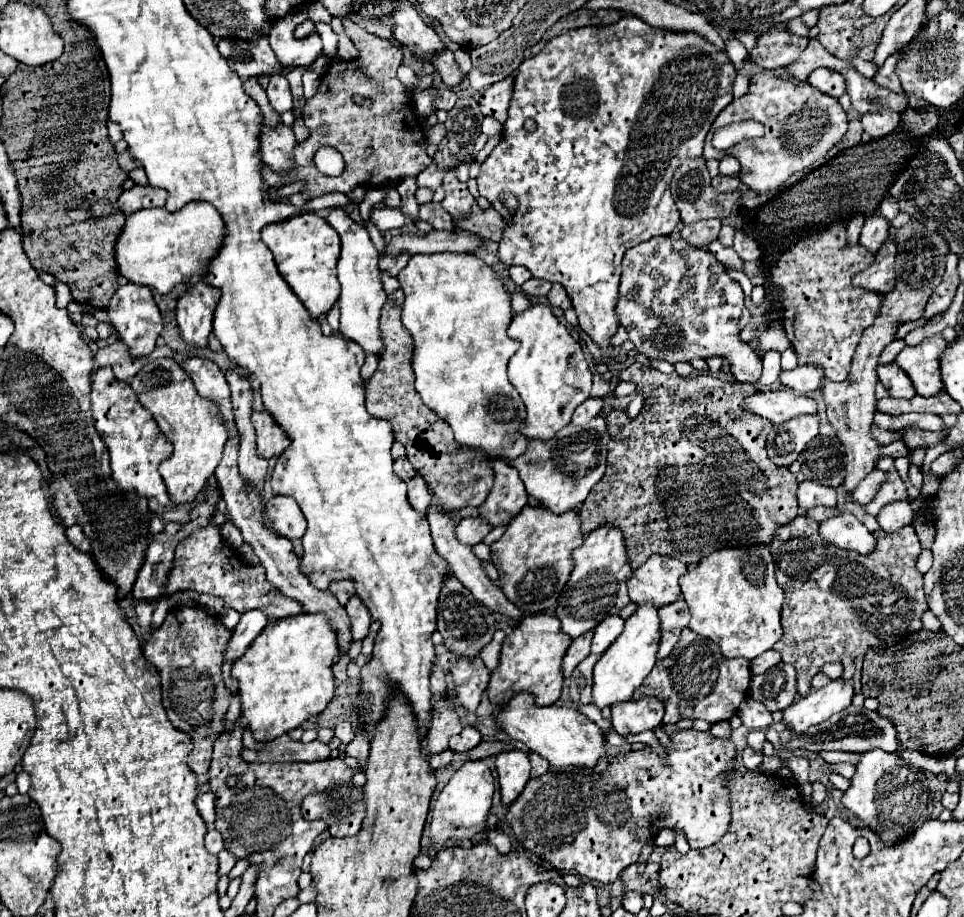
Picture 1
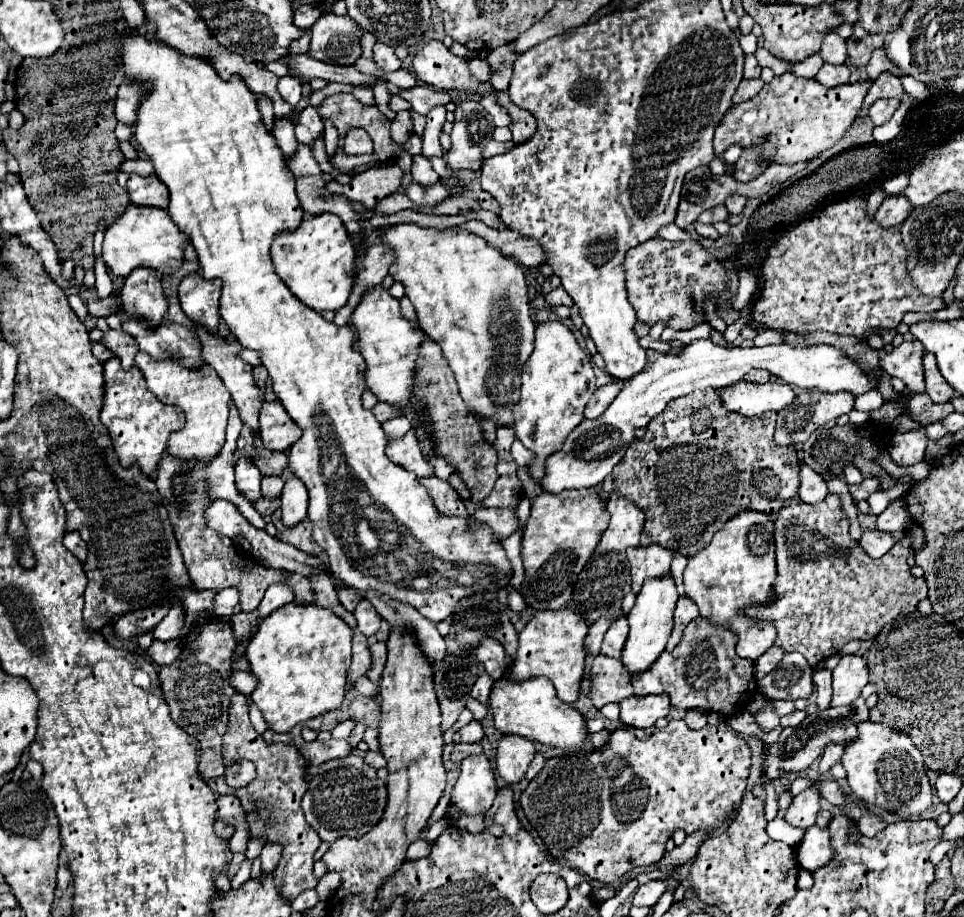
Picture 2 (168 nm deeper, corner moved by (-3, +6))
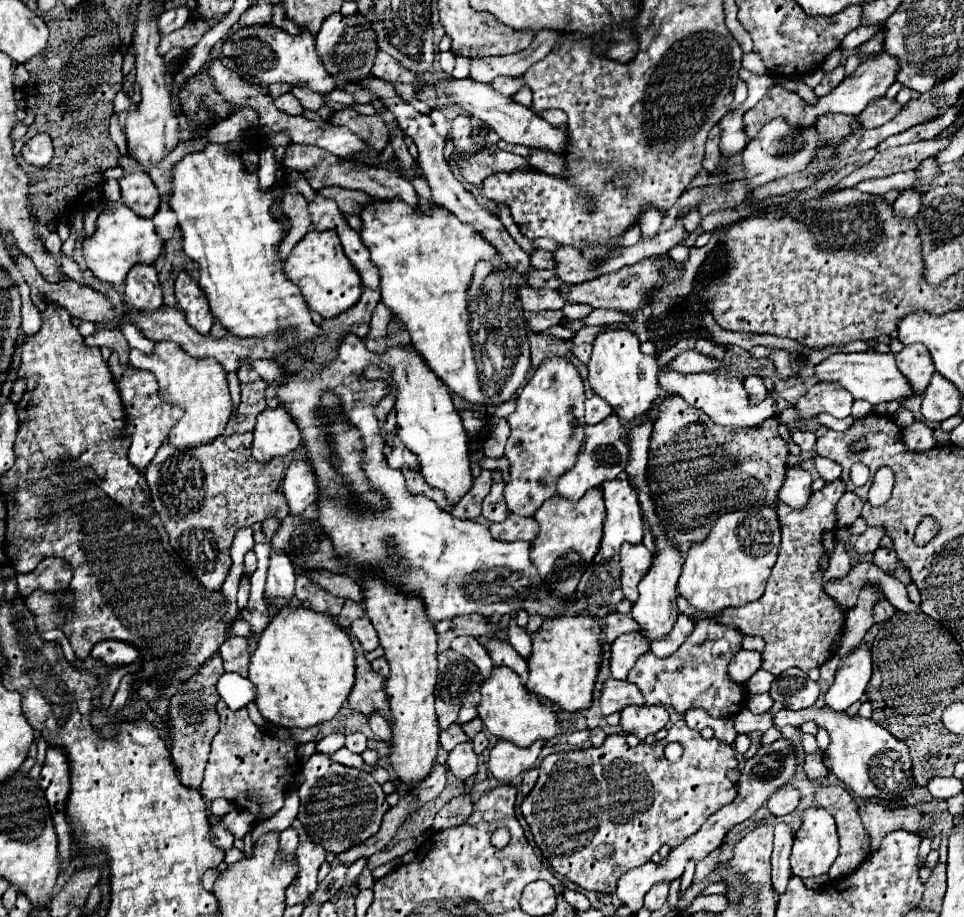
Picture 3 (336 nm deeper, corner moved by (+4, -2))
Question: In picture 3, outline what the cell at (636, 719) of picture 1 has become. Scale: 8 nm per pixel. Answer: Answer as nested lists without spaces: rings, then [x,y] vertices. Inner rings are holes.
[[[628,706],[622,710],[622,720],[620,720],[620,726],[624,730],[624,734],[634,734],[638,738],[644,738],[650,736],[650,734],[656,734],[660,728],[664,728],[668,722],[668,710],[664,706]]]

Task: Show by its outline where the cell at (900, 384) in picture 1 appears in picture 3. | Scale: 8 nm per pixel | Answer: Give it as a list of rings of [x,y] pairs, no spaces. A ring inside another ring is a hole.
[[[924,344],[904,346],[896,354],[896,364],[904,372],[904,376],[908,376],[908,382],[912,384],[912,388],[916,388],[916,392],[920,394],[926,390],[932,374],[936,372],[932,356]]]

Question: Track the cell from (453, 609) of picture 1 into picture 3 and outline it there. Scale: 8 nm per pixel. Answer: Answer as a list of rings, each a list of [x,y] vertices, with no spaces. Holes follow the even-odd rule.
[[[490,638],[488,642],[488,652],[494,660],[494,664],[498,666],[508,666],[512,668],[520,680],[522,680],[522,686],[526,686],[526,678],[528,678],[528,664],[526,660],[508,644],[508,642],[502,642],[502,640],[494,640]]]

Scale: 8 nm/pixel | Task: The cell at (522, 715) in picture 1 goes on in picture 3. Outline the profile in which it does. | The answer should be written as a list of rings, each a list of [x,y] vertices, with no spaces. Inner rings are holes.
[[[494,666],[490,678],[480,686],[482,700],[478,704],[478,718],[484,722],[484,728],[498,738],[510,740],[516,746],[530,746],[536,740],[550,740],[560,734],[558,716],[552,710],[552,704],[540,702],[540,696],[528,692],[514,670],[504,666]]]

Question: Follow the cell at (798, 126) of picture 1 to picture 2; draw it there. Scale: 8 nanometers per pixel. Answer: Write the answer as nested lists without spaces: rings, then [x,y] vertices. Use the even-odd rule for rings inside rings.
[[[793,72],[775,76],[753,100],[735,104],[727,110],[727,116],[715,130],[715,156],[721,158],[727,146],[739,144],[741,148],[751,150],[759,146],[765,148],[763,156],[771,164],[797,164],[813,160],[835,146],[851,128],[867,94],[867,84],[871,82],[861,80],[855,84],[825,88],[815,78],[801,78]]]

